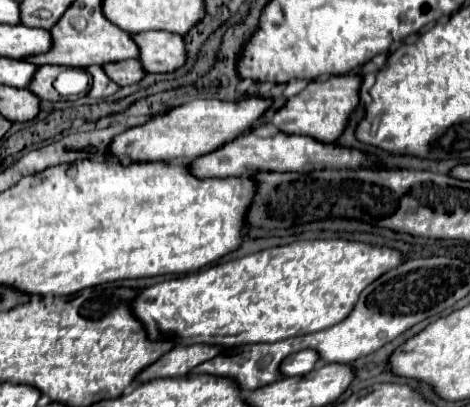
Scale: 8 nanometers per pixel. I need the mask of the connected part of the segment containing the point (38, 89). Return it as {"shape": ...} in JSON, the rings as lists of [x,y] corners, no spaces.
{"shape":[[[38,67],[28,89],[42,101],[60,101],[62,97],[54,91],[52,83],[58,77],[58,73],[62,73],[66,67]]]}

